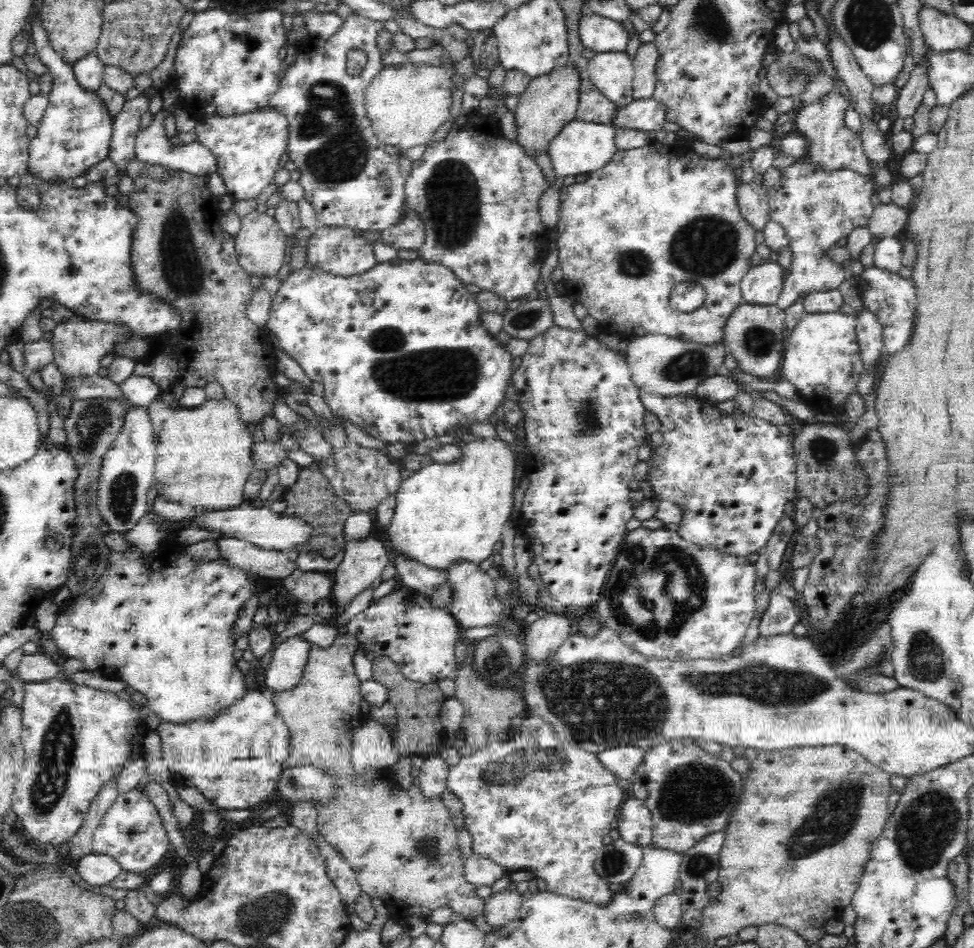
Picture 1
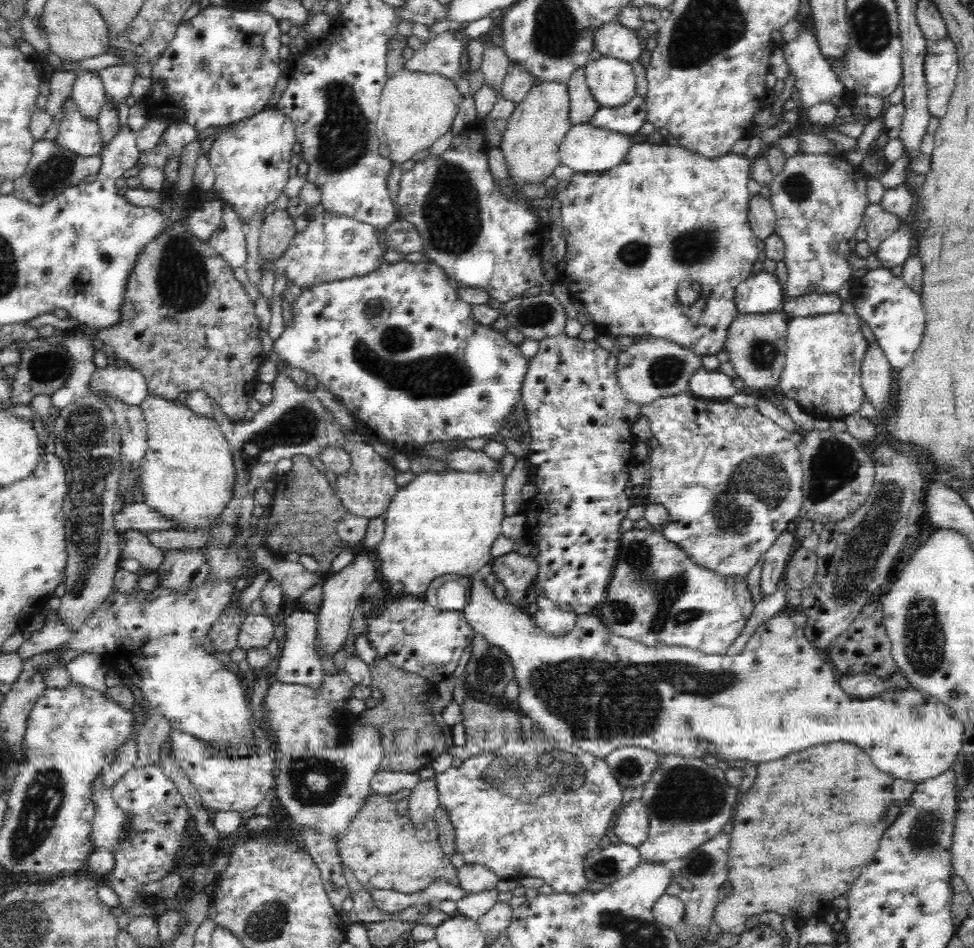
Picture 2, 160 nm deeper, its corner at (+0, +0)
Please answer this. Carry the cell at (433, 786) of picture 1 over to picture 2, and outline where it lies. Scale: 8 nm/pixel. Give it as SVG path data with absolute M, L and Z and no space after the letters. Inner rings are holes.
M434 778L418 781L407 796L407 800L408 817L410 817L412 825L421 825L433 817L435 810L439 807L438 791Z

